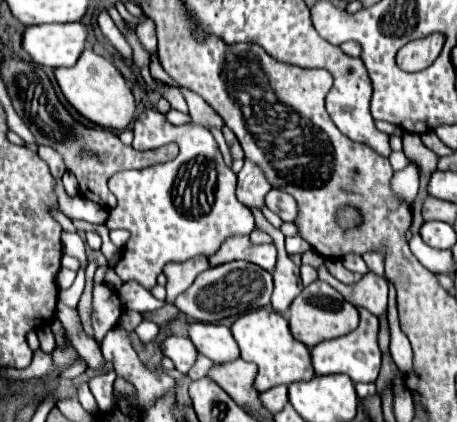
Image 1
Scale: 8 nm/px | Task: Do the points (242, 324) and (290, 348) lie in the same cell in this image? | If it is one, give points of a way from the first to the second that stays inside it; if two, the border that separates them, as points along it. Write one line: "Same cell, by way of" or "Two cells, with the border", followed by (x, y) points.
Same cell, by way of (265, 341)

